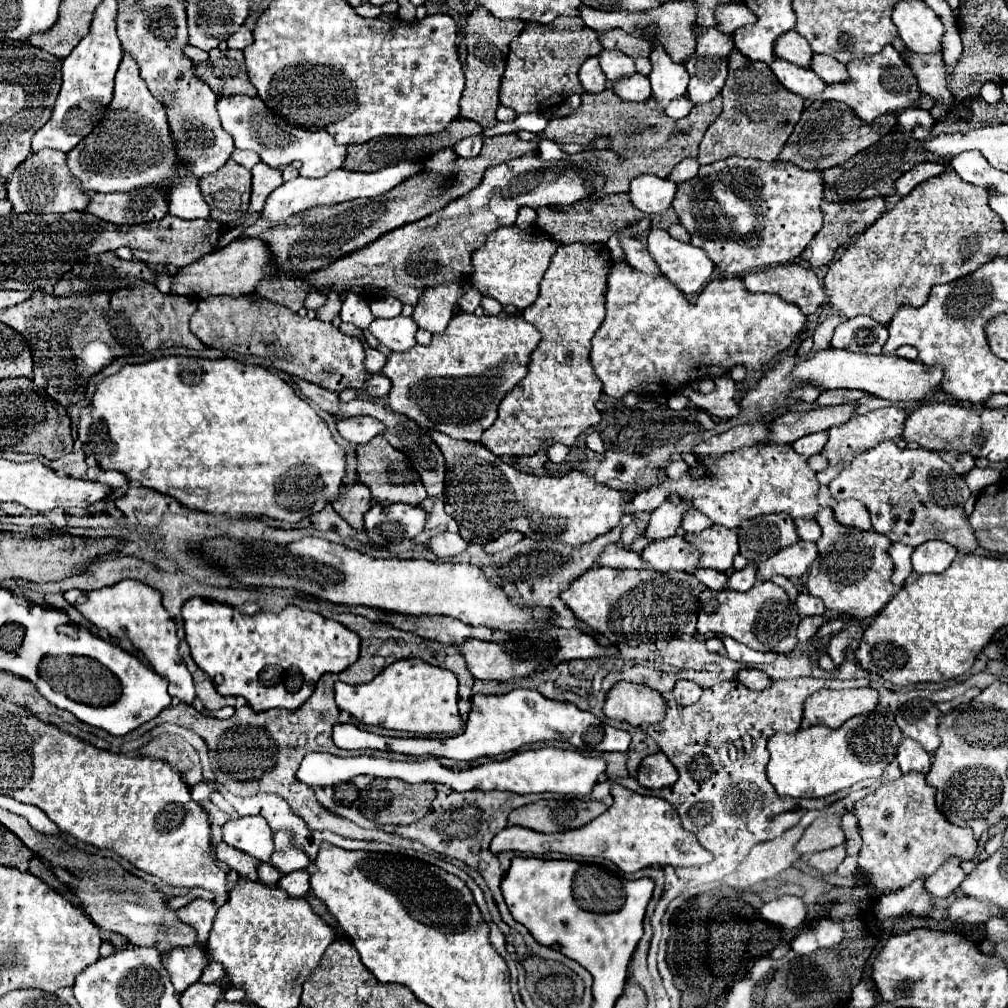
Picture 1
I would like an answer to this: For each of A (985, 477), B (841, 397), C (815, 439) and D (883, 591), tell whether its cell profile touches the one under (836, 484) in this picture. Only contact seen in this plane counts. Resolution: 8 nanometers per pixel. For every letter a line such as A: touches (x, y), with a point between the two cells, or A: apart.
A: touches (966, 485)
B: apart
C: apart
D: touches (882, 534)

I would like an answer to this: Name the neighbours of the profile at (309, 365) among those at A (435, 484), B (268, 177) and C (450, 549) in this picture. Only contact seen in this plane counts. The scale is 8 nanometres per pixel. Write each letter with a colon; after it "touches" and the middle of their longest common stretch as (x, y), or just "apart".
A: touches (314, 383)
B: apart
C: apart

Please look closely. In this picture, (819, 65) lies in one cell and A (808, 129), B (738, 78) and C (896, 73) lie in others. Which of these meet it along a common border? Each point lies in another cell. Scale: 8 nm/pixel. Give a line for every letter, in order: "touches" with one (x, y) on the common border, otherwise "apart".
A: apart
B: apart
C: touches (843, 82)

